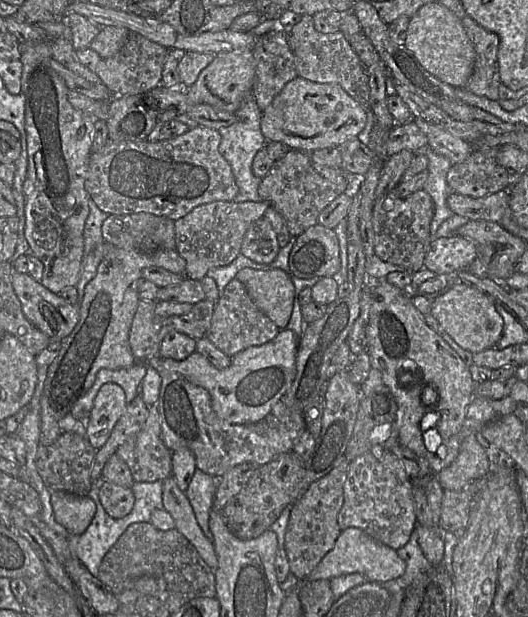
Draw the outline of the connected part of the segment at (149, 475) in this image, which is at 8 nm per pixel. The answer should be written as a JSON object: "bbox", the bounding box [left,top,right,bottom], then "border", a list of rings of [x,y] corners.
{"bbox":[116,405,172,482],"border":[[[156,405],[149,406],[149,414],[139,434],[118,448],[116,454],[127,464],[136,482],[164,481],[172,476],[172,456],[161,437],[160,416]]]}

